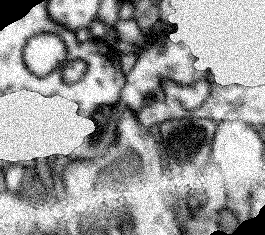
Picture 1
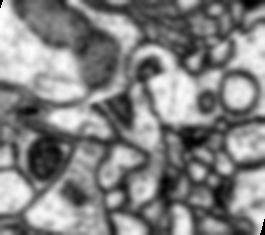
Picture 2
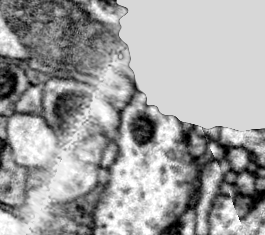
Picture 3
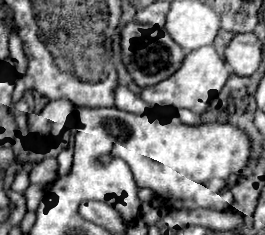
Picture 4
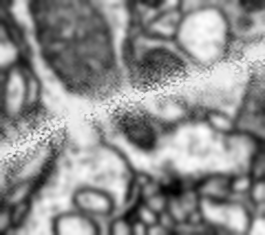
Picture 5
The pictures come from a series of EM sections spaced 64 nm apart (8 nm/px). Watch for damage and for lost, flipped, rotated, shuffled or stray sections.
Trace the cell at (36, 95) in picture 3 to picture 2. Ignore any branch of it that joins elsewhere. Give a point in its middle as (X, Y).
(4, 158)

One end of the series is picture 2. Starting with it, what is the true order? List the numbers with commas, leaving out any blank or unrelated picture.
2, 1, 5, 4, 3

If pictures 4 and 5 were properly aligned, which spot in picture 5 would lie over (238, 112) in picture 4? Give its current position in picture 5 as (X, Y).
(264, 109)

